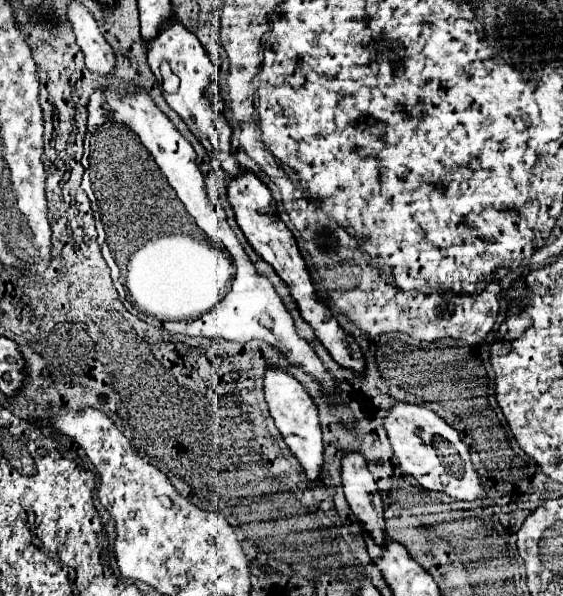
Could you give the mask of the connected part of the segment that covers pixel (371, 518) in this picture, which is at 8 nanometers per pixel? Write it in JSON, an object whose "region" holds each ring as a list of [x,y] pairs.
{"region":[[[348,453],[342,459],[342,485],[352,513],[362,523],[364,531],[376,543],[386,541],[384,505],[366,459],[360,453]]]}

